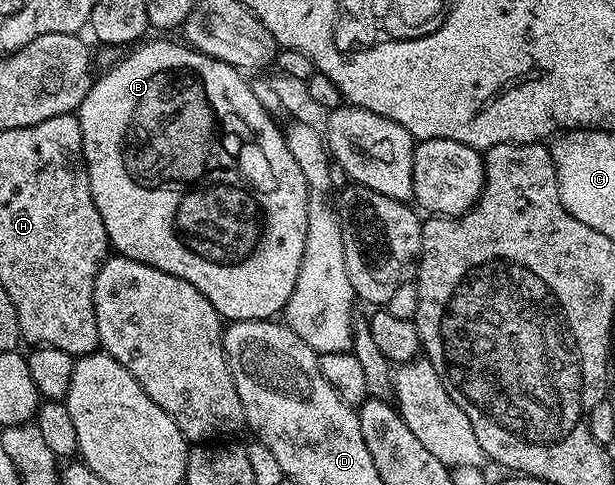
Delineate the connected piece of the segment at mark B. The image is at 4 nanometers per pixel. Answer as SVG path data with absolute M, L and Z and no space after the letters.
M143 41L129 51L131 54L127 58L125 55L105 72L99 73L88 96L84 96L76 111L82 133L82 158L86 162L92 200L104 220L107 243L113 249L115 246L118 249L115 251L123 258L143 262L152 268L160 268L160 272L188 280L188 284L200 291L223 319L230 322L273 319L285 311L292 288L296 288L296 276L304 256L304 240L308 236L308 184L304 180L304 172L300 164L296 164L296 156L288 152L283 127L278 127L270 119L273 118L271 111L256 100L243 71L221 62L219 58L209 58L198 50L191 50L181 41L150 41Z

